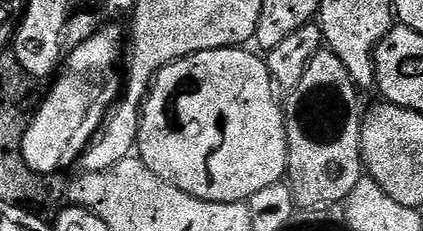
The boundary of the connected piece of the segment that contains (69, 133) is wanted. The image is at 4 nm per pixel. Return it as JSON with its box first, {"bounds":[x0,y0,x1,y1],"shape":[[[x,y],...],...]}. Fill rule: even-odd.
{"bounds":[24,30,125,177],"shape":[[[97,30],[82,45],[73,49],[71,55],[67,56],[66,67],[68,63],[68,72],[64,76],[61,74],[55,80],[56,84],[52,87],[52,92],[48,96],[43,96],[42,102],[35,108],[32,121],[28,124],[28,131],[24,134],[24,160],[26,165],[30,165],[32,171],[40,175],[49,177],[60,173],[60,170],[71,161],[72,158],[81,154],[85,146],[86,139],[83,139],[84,126],[87,125],[88,119],[99,120],[101,118],[100,110],[111,108],[115,104],[118,96],[122,91],[122,83],[118,78],[116,80],[116,66],[121,66],[122,56],[125,54],[125,44],[120,44],[120,35],[116,31]]]}

